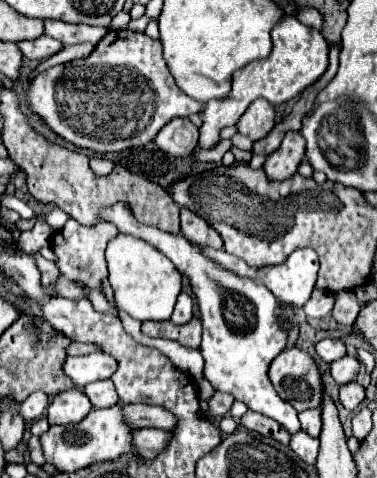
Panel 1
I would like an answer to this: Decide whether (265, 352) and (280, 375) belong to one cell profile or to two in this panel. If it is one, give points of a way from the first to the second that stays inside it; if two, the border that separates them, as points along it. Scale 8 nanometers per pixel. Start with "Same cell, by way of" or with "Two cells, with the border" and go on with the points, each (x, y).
Two cells, with the border (286, 348), (271, 362), (268, 375), (277, 394), (283, 400), (290, 402), (291, 406), (296, 408), (298, 413)

